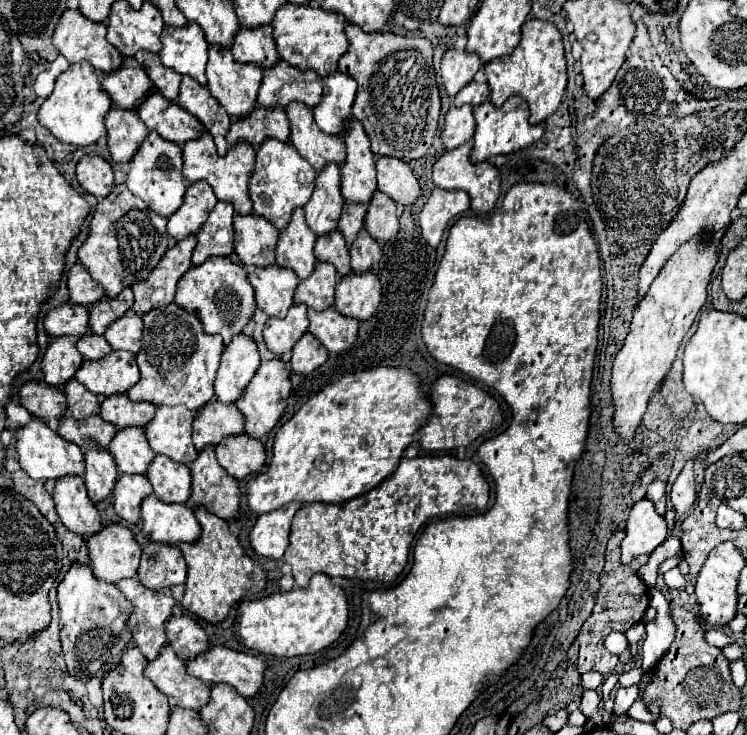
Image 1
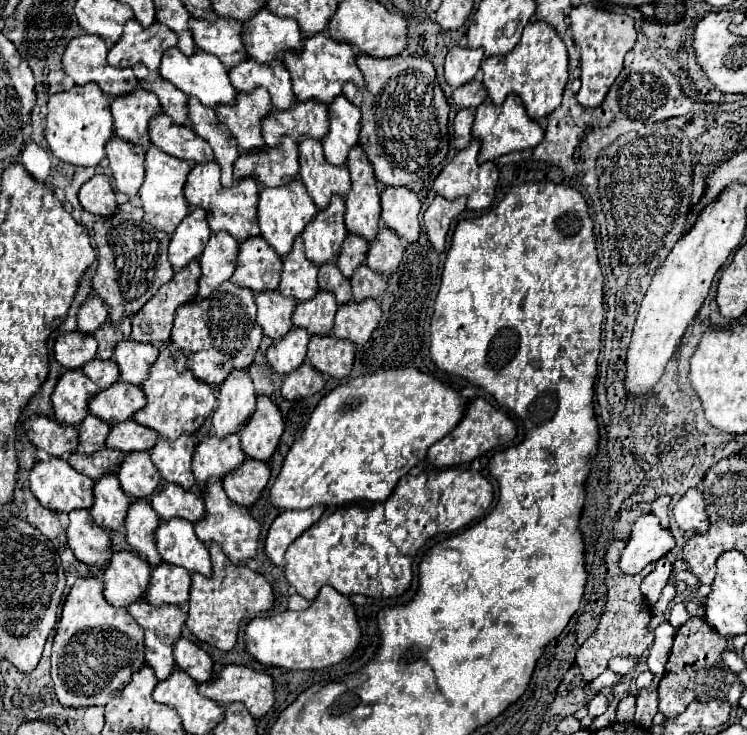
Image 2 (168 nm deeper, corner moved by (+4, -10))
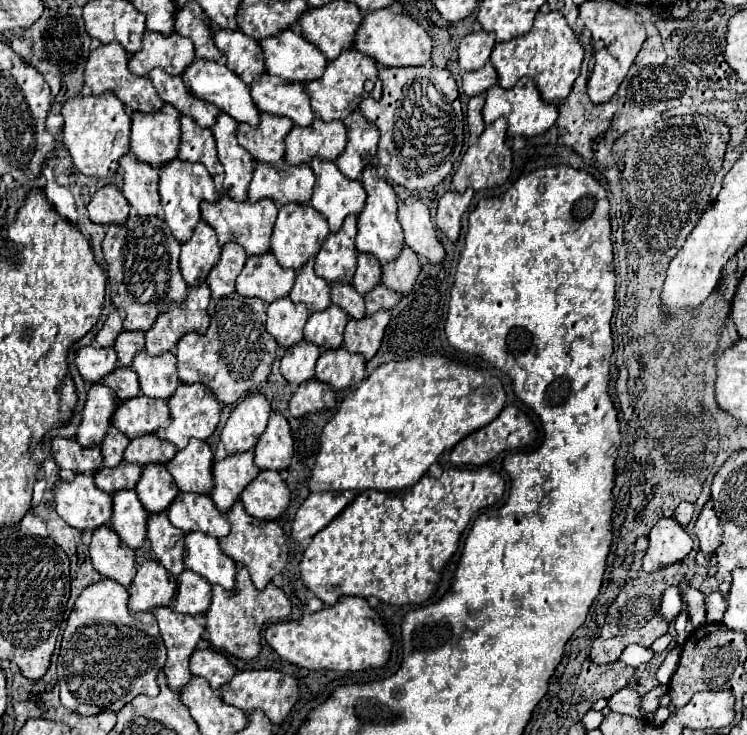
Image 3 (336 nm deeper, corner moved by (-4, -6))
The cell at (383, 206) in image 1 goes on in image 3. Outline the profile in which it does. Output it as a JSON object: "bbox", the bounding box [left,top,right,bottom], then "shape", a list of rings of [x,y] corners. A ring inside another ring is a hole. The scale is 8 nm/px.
{"bbox":[382,246,420,294],"shape":[[[404,246],[396,262],[388,262],[388,266],[382,266],[382,284],[386,284],[390,290],[406,294],[412,290],[418,272],[420,272],[418,254],[414,250],[408,250],[408,246]]]}

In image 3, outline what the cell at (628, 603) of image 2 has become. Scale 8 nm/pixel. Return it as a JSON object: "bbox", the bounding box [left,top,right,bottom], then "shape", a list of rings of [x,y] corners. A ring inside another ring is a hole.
{"bbox":[590,546,688,664],"shape":[[[646,546],[642,550],[634,552],[634,562],[632,562],[632,566],[628,570],[626,584],[620,590],[618,598],[610,604],[602,634],[592,644],[592,656],[590,658],[596,664],[616,662],[618,656],[622,654],[622,650],[628,644],[634,644],[634,642],[648,648],[656,638],[660,638],[662,634],[668,632],[668,624],[660,616],[660,600],[662,600],[662,594],[664,594],[664,590],[668,586],[678,584],[688,574],[688,566],[682,564],[682,568],[680,568],[680,564],[676,564],[676,566],[664,566],[664,568],[660,568],[656,572],[644,572],[642,570],[644,552],[646,552]]]}

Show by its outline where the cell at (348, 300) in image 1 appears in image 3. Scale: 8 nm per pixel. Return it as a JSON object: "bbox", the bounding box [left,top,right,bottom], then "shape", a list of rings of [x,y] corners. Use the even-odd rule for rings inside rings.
{"bbox":[344,310,390,360],"shape":[[[378,310],[372,316],[364,316],[360,318],[360,322],[356,322],[356,318],[348,318],[348,324],[344,330],[344,348],[348,348],[350,352],[358,352],[366,360],[370,360],[380,348],[388,322],[390,322],[388,310]]]}

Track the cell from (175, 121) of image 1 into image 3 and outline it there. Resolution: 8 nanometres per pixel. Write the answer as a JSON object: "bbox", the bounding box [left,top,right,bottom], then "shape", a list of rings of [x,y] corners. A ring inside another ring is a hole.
{"bbox":[178,116,222,176],"shape":[[[182,116],[180,122],[182,122],[182,136],[178,158],[188,162],[202,162],[212,176],[222,174],[222,164],[218,160],[212,130],[196,126],[196,122],[188,116]]]}

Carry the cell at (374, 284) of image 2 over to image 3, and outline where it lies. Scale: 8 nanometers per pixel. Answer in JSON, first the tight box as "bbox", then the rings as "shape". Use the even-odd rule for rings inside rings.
{"bbox":[364,284,402,314],"shape":[[[378,284],[374,290],[364,294],[366,300],[366,314],[374,314],[376,310],[392,310],[400,302],[402,294],[396,294],[394,290],[388,290],[384,284]]]}

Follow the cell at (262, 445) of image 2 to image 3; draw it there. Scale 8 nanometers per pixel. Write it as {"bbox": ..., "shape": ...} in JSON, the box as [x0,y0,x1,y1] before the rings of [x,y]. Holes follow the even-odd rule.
{"bbox":[254,414,294,470],"shape":[[[270,414],[268,426],[256,442],[254,462],[260,470],[284,470],[290,464],[294,452],[294,440],[290,434],[290,424],[284,414]]]}

